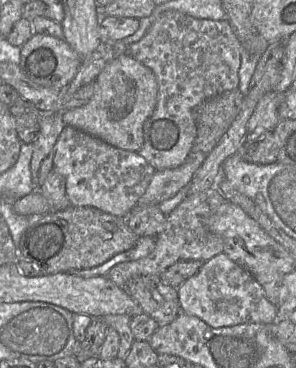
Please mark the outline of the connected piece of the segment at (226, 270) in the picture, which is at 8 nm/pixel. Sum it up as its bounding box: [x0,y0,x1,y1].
[178,252,279,328]

